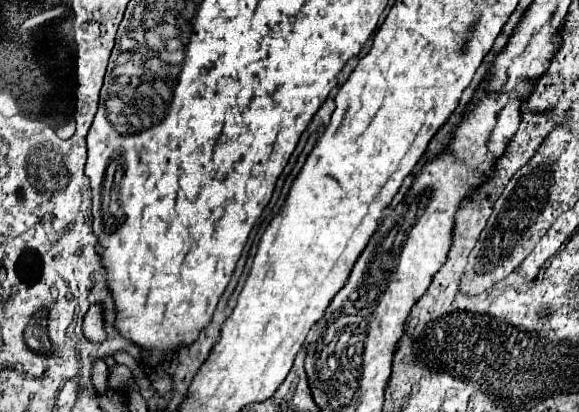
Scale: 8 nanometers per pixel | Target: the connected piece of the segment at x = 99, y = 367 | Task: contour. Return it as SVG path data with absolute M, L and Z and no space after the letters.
M95 360L91 370L91 382L97 392L103 394L107 390L107 364L103 360Z

